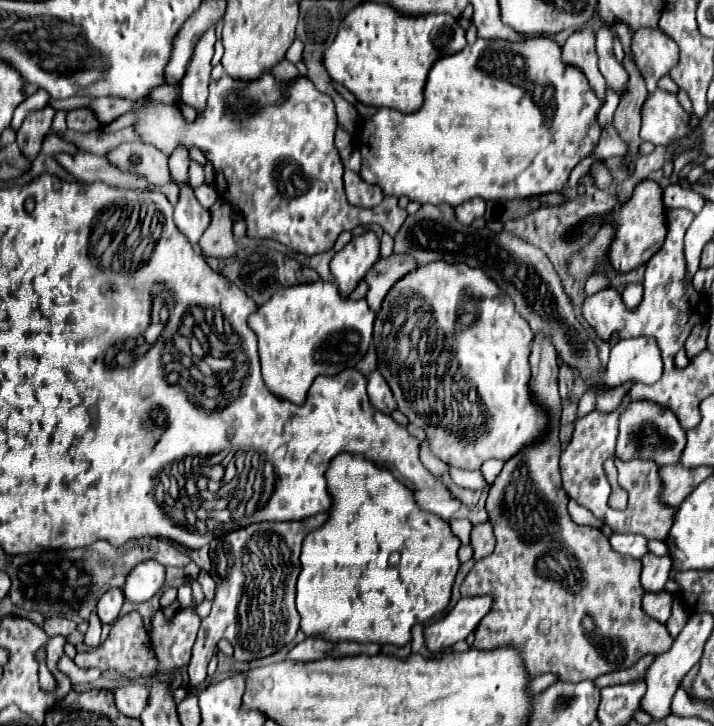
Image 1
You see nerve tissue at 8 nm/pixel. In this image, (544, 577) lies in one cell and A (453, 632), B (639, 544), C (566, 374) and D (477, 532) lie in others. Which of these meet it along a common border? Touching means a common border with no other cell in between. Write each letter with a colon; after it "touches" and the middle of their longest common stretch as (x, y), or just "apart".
A: touches (490, 609)
B: touches (621, 552)
C: touches (557, 384)
D: touches (494, 540)

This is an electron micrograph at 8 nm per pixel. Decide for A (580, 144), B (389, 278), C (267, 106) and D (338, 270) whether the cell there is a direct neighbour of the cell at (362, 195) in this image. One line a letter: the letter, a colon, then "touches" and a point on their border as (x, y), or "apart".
A: touches (370, 183)
B: apart
C: touches (353, 204)
D: apart

